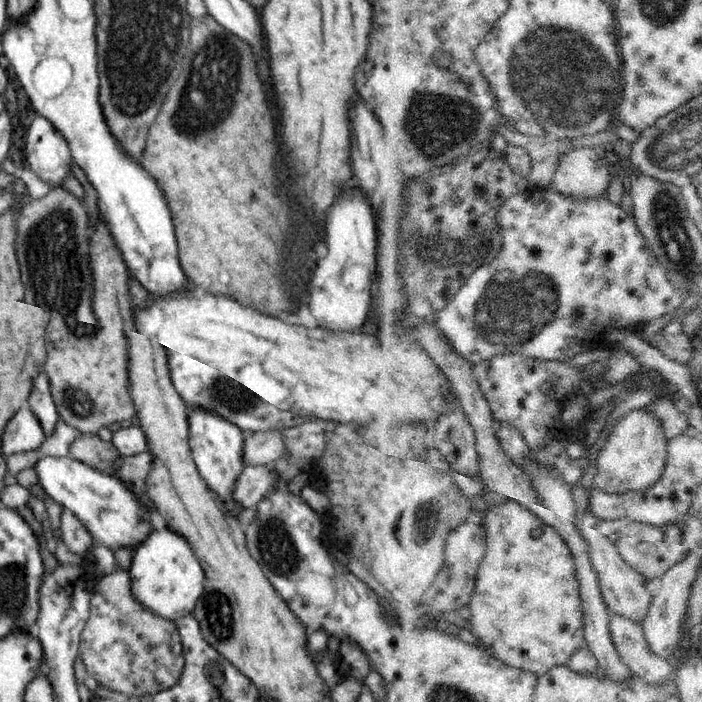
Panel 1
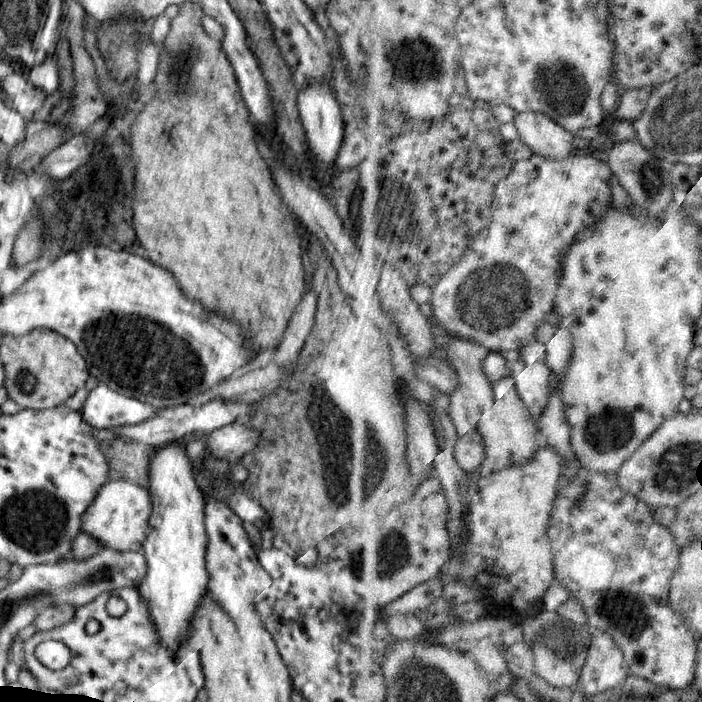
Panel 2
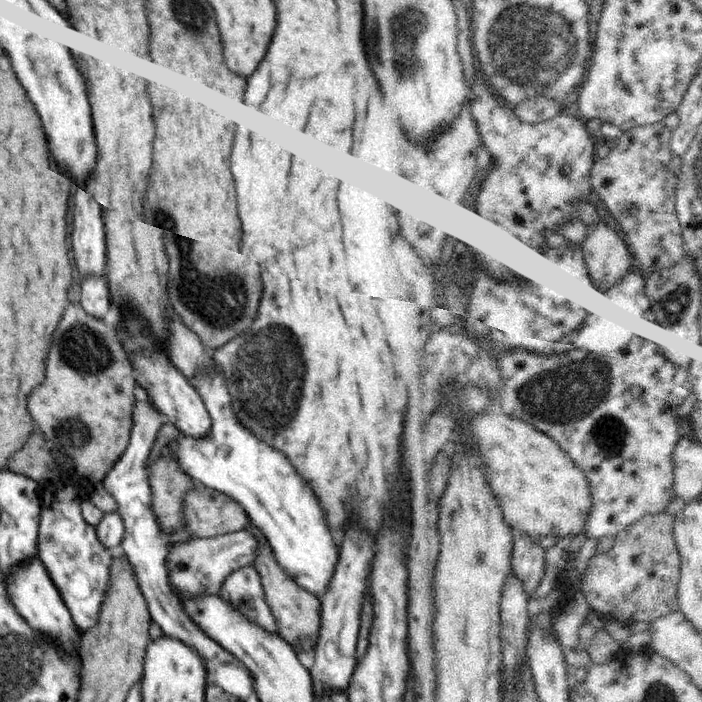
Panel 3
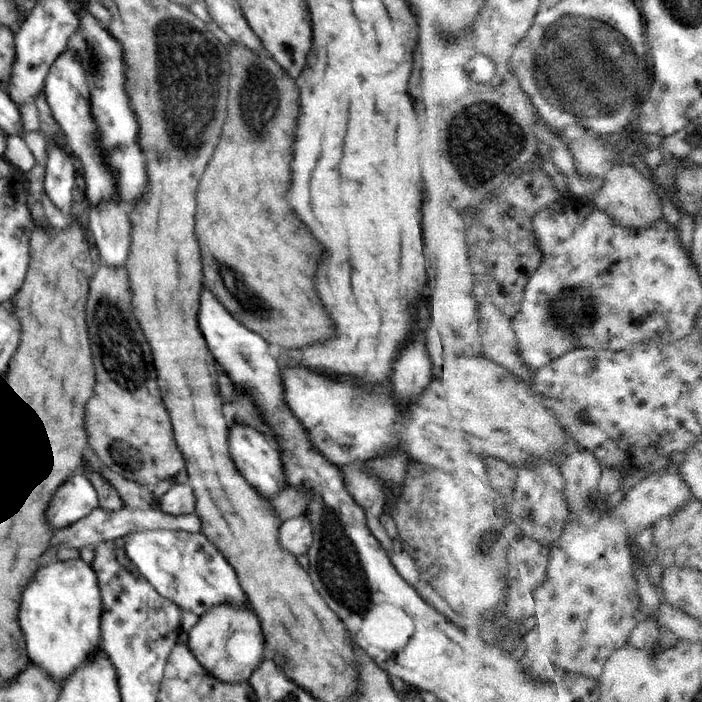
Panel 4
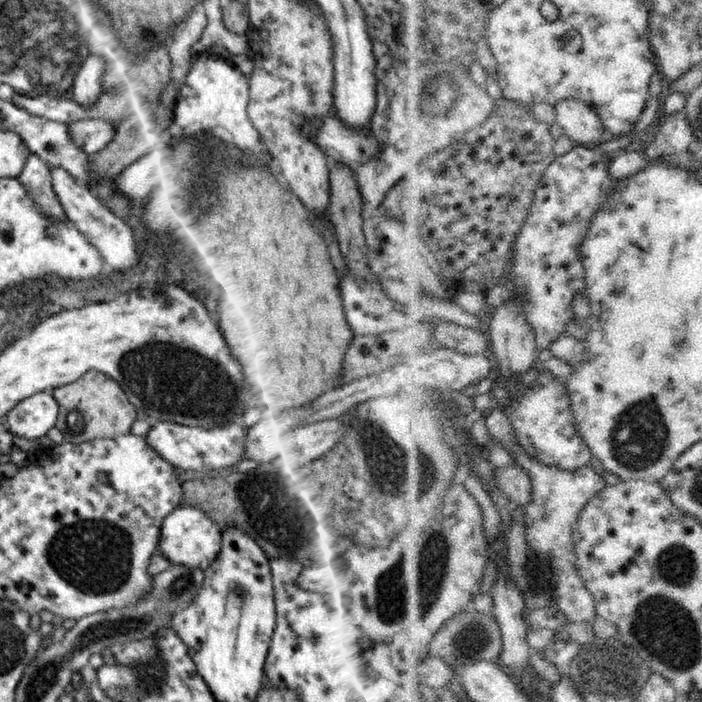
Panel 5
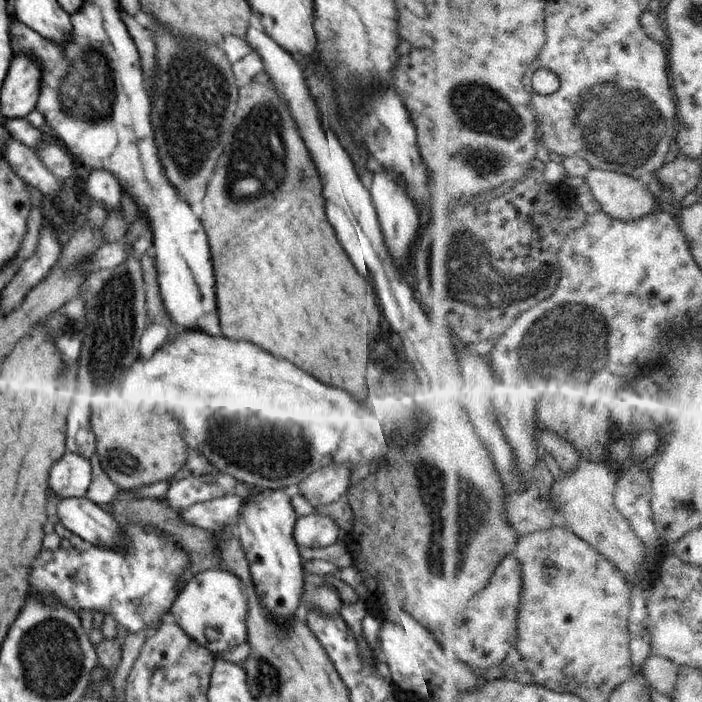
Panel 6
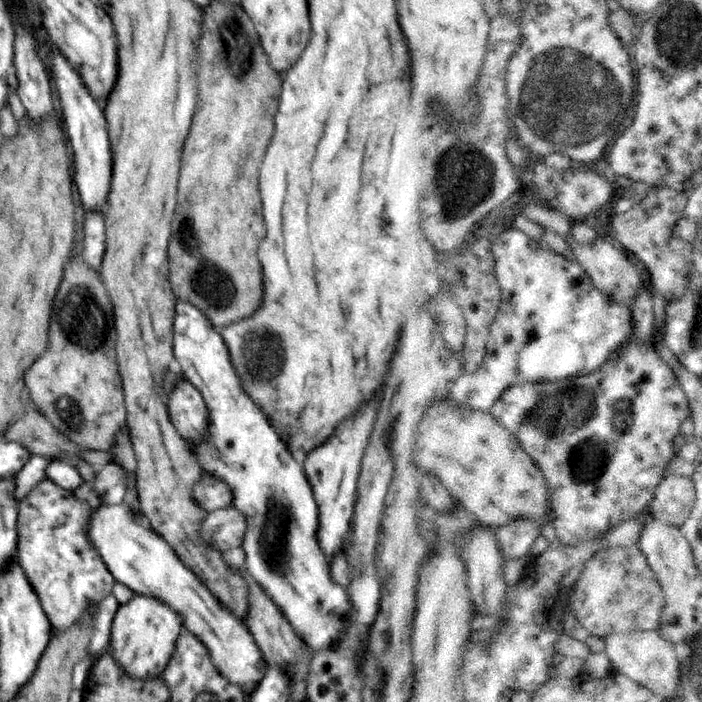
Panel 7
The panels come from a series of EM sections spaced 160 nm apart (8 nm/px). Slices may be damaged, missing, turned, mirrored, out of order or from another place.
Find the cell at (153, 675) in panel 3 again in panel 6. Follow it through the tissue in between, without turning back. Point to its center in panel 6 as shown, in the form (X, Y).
(212, 608)

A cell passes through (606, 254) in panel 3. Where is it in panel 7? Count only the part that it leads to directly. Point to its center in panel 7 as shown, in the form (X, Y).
(607, 266)

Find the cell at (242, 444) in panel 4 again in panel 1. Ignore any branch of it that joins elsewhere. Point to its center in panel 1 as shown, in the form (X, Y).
(218, 445)

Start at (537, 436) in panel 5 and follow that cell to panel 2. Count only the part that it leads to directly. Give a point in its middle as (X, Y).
(534, 379)

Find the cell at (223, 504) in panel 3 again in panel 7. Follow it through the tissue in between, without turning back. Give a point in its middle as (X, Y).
(214, 496)

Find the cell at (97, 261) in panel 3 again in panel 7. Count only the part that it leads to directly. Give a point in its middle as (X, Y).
(87, 130)

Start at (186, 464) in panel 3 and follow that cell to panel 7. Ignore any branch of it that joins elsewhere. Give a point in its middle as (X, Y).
(281, 541)

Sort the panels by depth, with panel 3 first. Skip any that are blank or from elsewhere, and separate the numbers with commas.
3, 7, 4, 1, 6, 2, 5

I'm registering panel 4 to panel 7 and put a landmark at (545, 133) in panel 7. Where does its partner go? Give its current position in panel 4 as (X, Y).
(558, 100)

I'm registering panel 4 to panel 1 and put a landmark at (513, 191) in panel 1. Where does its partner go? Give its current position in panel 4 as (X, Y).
(560, 193)

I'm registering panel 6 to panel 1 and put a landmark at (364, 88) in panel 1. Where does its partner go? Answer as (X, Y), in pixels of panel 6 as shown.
(413, 130)

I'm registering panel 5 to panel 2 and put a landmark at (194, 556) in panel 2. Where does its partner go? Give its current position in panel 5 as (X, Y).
(259, 588)

